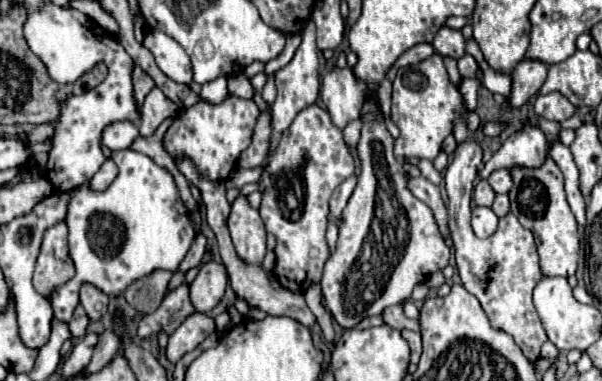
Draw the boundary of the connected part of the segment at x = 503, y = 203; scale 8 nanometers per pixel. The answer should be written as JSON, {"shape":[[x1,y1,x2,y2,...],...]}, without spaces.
{"shape":[[497,194,497,198,495,198,491,208,493,208,493,212,497,216,505,216,509,212,509,198,507,198,507,194]]}

